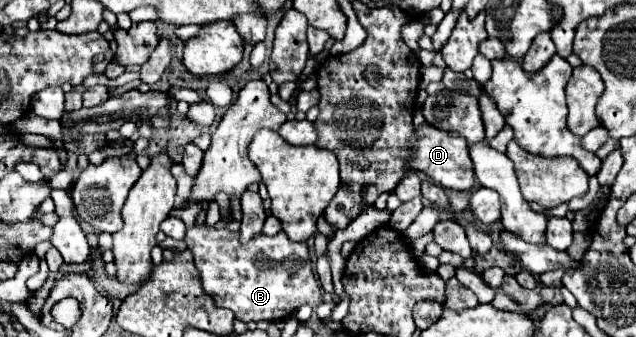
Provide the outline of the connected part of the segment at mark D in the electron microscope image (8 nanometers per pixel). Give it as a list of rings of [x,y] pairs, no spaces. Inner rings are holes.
[[[422,123],[416,129],[416,141],[412,145],[412,157],[408,161],[408,169],[424,173],[436,185],[442,185],[444,189],[452,189],[452,191],[466,191],[474,185],[474,167],[468,155],[466,139],[462,139],[456,133],[436,129],[428,123]]]

